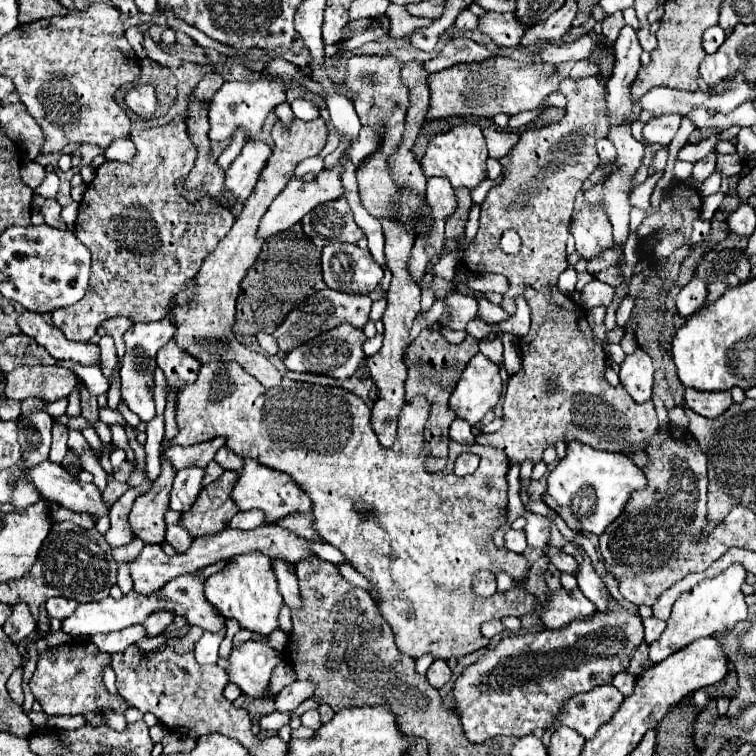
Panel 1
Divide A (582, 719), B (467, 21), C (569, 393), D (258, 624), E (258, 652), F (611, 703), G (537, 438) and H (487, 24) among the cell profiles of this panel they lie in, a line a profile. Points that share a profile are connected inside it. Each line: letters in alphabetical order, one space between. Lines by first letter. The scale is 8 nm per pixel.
A F
B
C G
D
E
H

